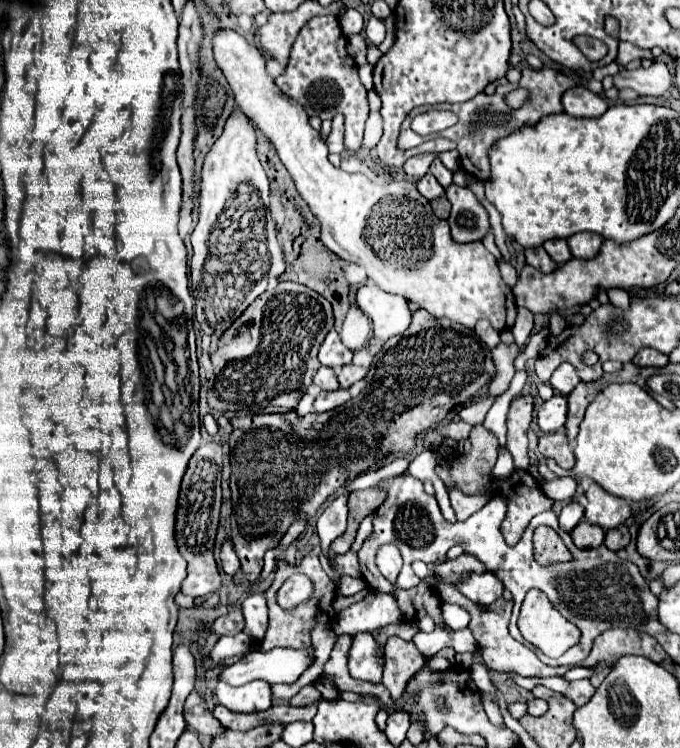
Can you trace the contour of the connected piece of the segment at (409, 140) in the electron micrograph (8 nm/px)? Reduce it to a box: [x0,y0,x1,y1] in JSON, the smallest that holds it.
[398,107,430,149]

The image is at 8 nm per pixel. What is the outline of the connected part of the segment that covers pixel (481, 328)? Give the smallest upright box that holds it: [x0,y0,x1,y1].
[474,319,500,349]

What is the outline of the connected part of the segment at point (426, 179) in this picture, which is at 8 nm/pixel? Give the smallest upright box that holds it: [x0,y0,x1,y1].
[416,175,444,201]

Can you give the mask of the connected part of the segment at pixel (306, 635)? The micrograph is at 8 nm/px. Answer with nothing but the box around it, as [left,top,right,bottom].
[260,547,336,651]

